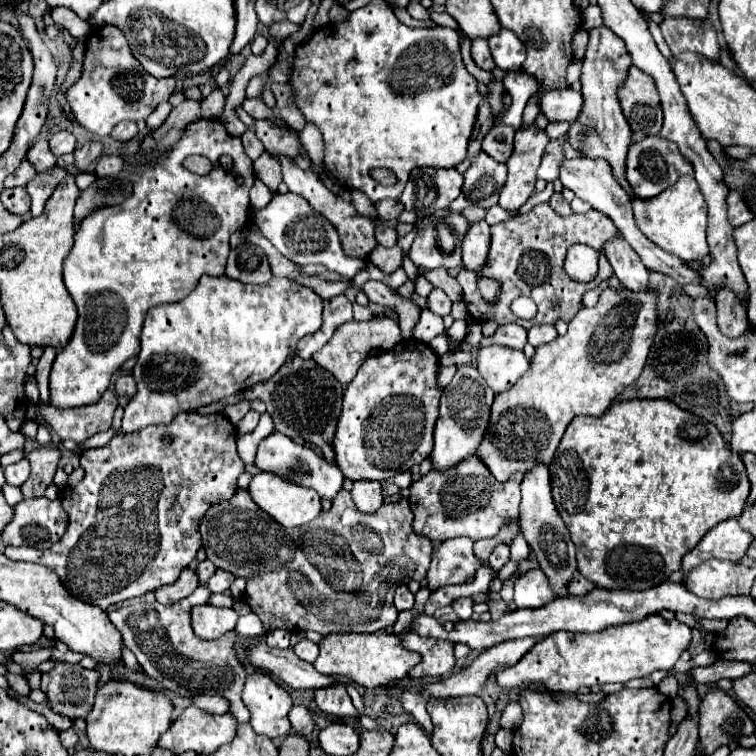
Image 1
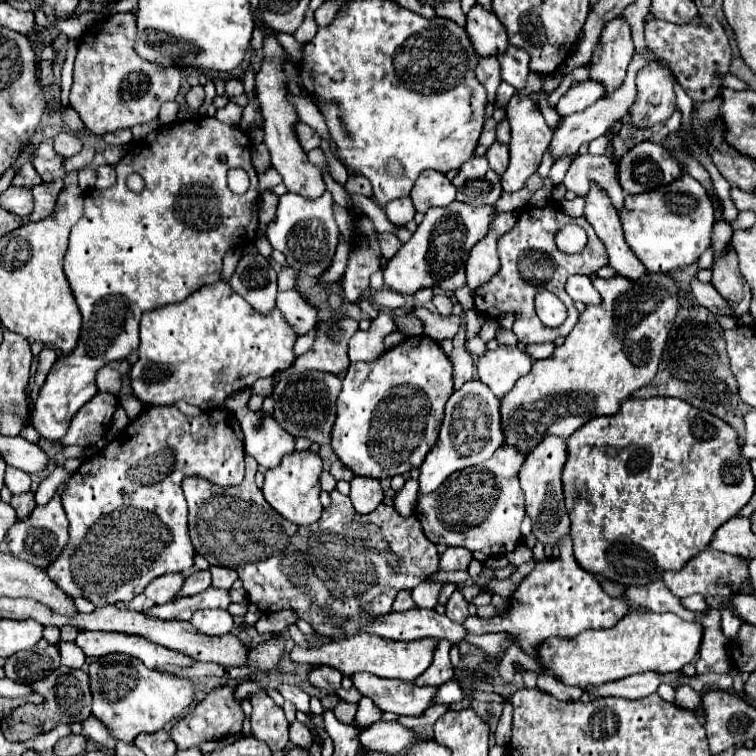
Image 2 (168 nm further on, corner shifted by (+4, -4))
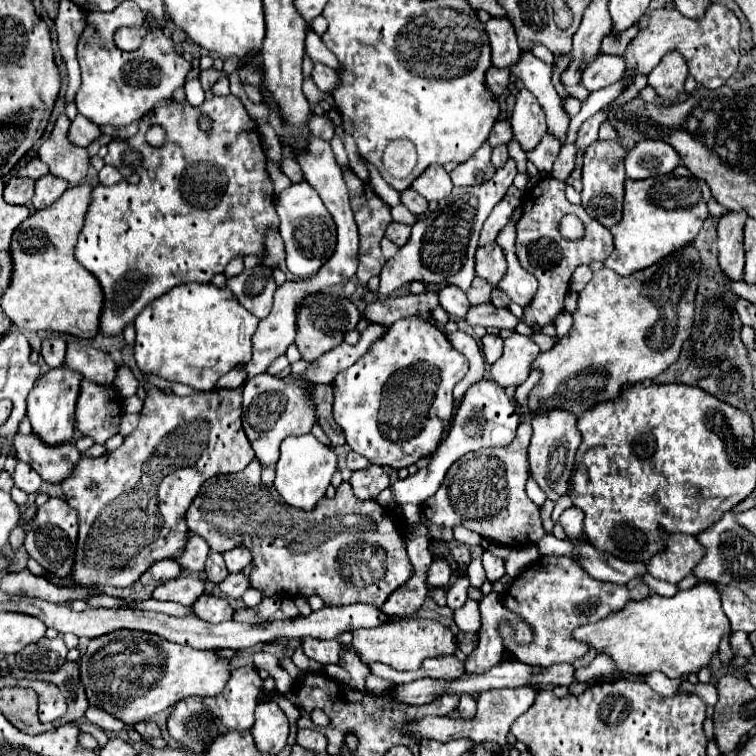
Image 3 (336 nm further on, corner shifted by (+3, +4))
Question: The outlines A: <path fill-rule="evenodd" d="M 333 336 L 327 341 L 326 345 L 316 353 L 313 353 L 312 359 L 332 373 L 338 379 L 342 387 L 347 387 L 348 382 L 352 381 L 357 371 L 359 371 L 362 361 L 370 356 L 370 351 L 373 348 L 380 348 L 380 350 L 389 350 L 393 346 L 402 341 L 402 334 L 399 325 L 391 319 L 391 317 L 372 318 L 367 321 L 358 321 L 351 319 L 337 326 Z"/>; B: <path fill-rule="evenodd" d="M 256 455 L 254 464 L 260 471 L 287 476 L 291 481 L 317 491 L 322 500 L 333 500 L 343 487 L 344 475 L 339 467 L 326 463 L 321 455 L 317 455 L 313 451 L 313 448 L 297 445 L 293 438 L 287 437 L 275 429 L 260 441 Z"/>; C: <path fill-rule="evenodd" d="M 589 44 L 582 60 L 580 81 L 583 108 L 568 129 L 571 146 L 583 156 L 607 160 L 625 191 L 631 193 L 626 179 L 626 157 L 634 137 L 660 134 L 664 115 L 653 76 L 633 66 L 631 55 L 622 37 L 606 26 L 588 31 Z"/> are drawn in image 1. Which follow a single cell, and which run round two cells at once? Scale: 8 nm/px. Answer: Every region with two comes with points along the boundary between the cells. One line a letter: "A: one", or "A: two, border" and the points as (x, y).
A: one
B: one
C: two, border (632, 65), (617, 95), (633, 137)

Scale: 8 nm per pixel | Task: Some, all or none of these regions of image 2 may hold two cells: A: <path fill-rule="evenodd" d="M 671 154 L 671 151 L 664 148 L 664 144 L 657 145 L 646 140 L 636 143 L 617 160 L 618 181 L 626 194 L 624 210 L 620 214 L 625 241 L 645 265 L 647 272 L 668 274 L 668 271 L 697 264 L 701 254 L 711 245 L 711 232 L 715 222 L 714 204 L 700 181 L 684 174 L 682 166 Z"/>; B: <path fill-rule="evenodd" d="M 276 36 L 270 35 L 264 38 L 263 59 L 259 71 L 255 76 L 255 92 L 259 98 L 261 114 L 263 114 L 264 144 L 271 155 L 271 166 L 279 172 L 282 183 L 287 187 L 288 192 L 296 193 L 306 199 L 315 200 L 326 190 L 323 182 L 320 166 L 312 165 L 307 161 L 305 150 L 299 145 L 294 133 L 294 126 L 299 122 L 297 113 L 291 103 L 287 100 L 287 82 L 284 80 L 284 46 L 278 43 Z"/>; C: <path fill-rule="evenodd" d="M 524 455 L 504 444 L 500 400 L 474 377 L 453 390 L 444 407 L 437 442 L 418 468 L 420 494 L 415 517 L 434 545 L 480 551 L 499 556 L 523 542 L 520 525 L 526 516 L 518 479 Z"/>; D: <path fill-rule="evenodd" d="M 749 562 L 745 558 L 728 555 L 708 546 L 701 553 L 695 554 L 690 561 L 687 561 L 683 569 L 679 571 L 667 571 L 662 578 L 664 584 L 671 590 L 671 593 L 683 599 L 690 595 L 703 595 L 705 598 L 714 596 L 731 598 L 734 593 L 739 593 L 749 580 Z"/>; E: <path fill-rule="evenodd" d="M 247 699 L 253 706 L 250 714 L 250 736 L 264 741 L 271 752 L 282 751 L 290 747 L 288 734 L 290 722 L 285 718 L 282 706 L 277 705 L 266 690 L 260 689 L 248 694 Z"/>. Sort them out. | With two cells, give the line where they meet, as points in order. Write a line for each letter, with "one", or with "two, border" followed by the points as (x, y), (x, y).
A: two, border (683, 174), (663, 186), (645, 192), (626, 195)
B: one
C: two, border (503, 445), (483, 462), (456, 470), (436, 488), (430, 492), (420, 494)
D: one
E: one

